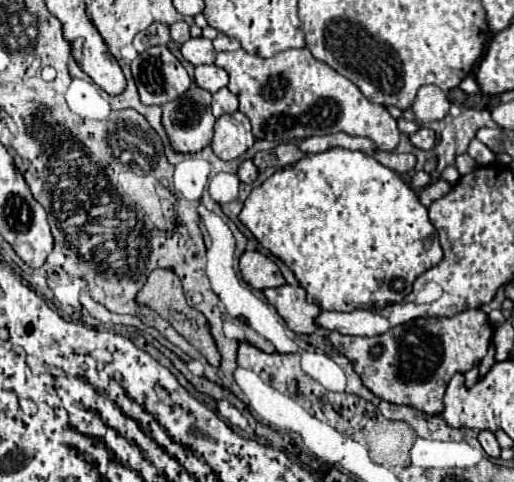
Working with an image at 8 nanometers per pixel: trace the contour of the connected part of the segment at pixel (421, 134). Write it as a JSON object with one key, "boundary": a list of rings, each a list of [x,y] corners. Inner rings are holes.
{"boundary":[[[420,126],[420,128],[418,128],[414,134],[410,134],[408,138],[410,138],[412,146],[416,146],[416,148],[420,148],[420,150],[432,150],[432,148],[436,146],[436,134],[434,134],[434,130],[424,128],[424,126]]]}

